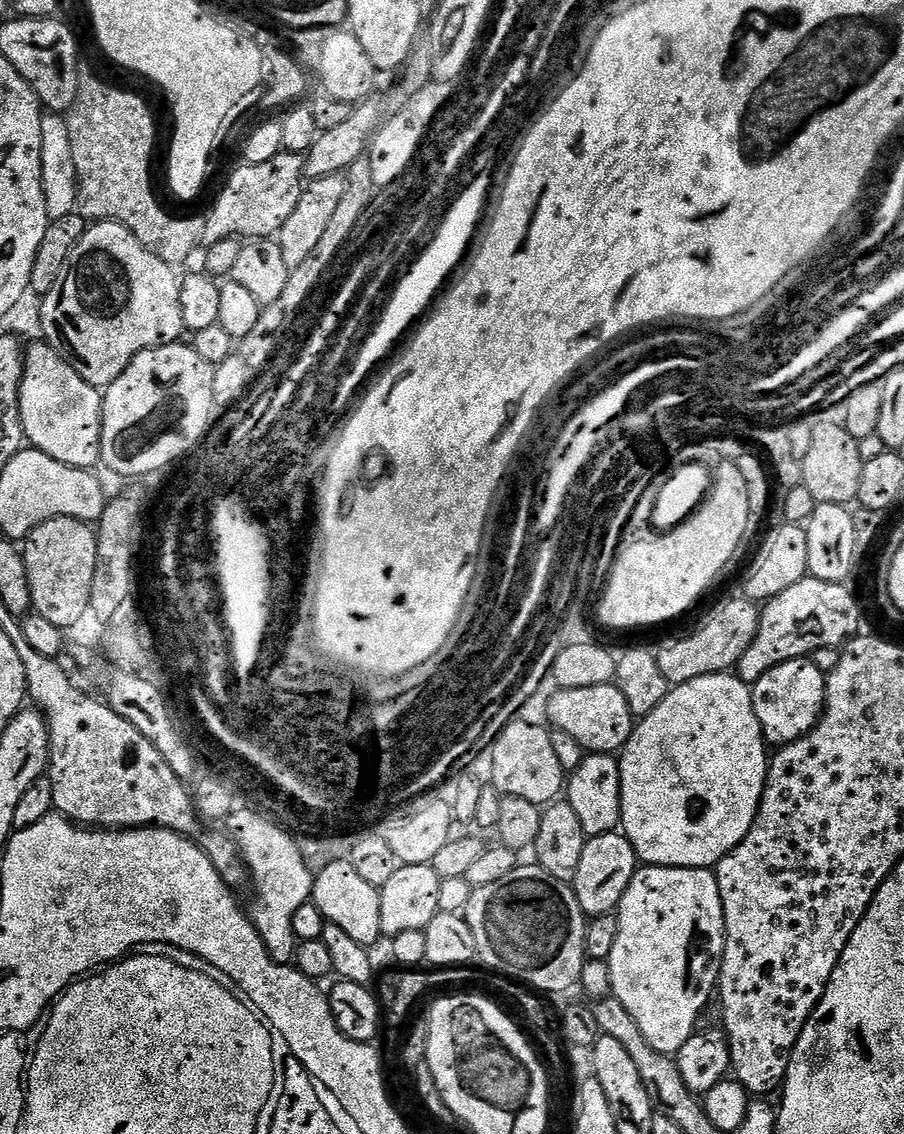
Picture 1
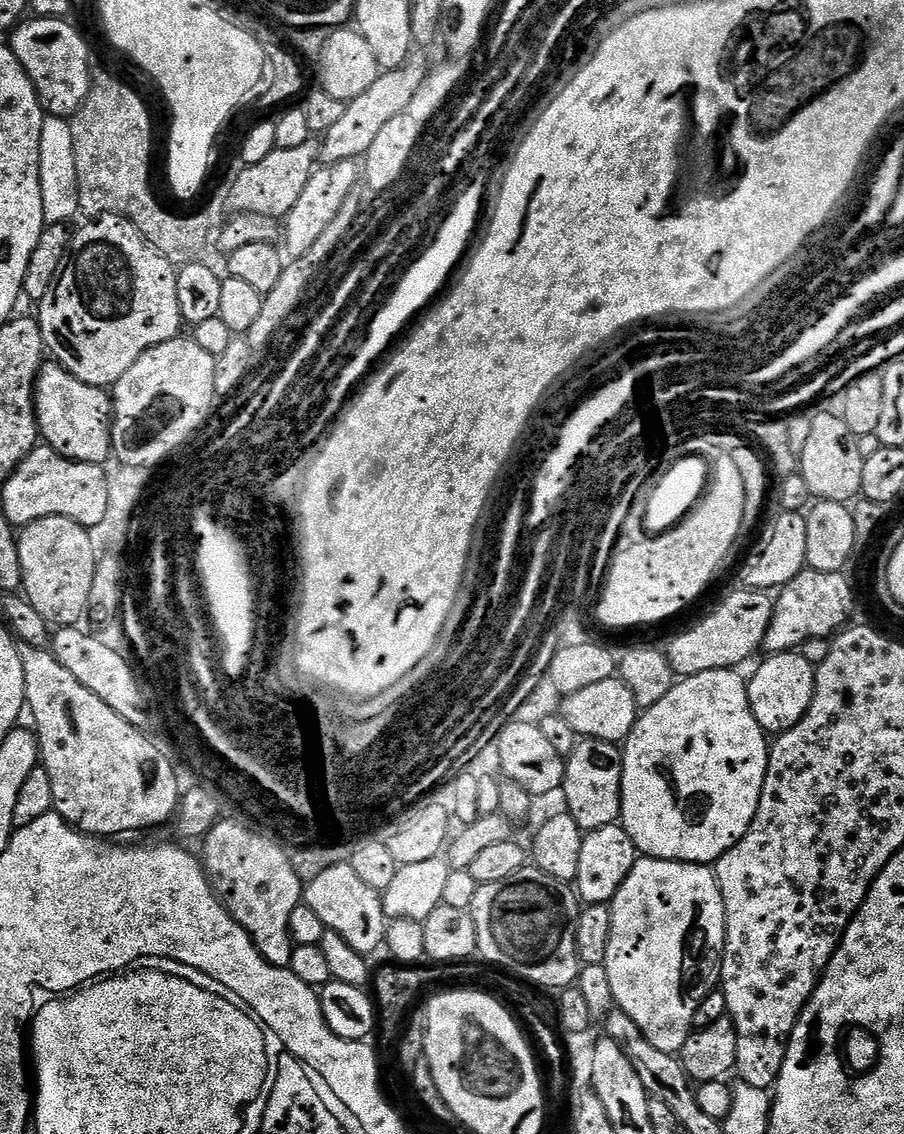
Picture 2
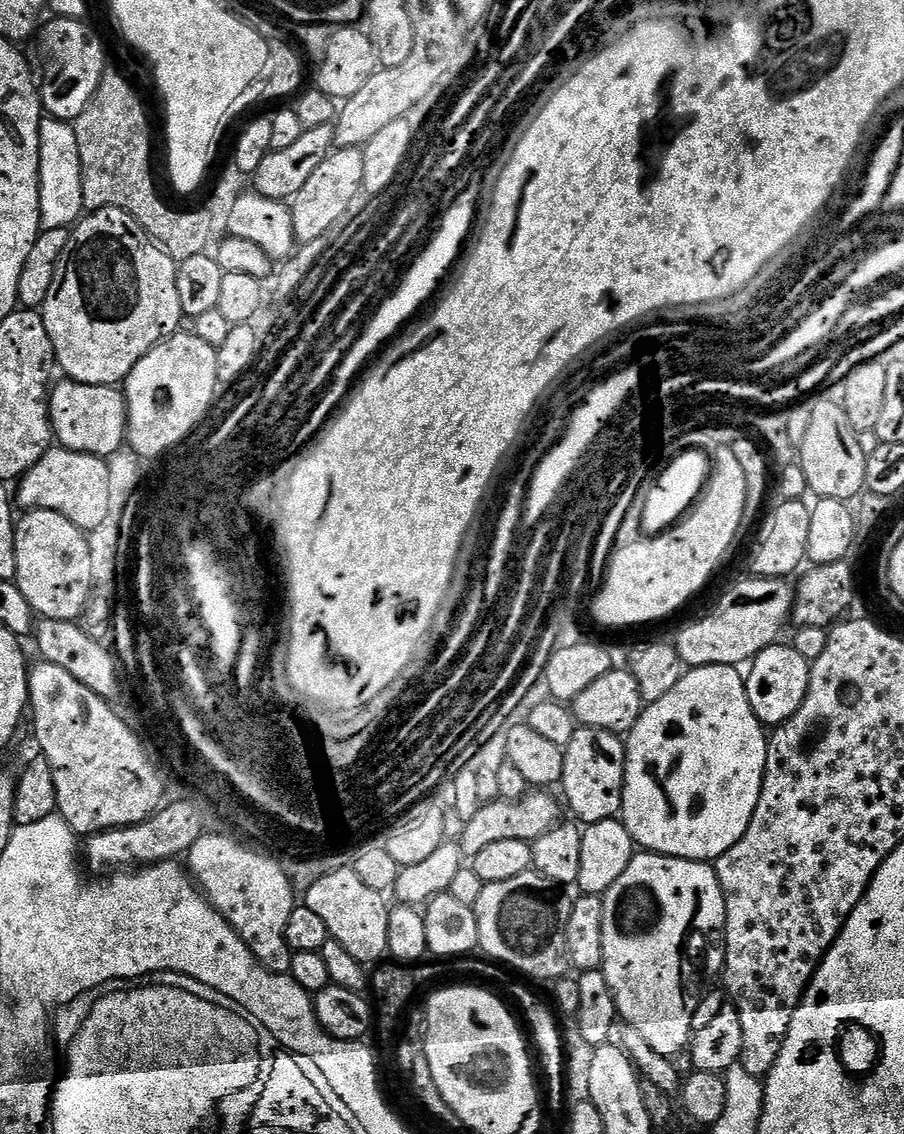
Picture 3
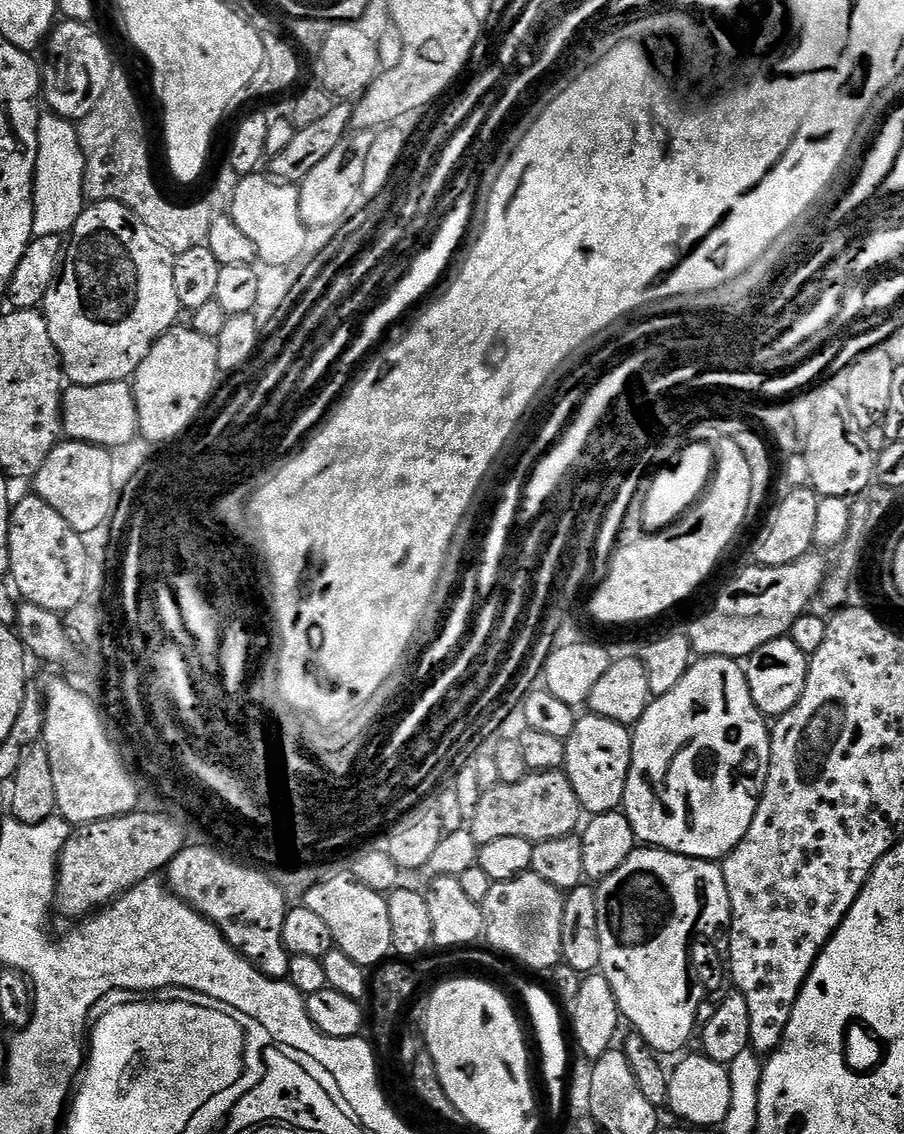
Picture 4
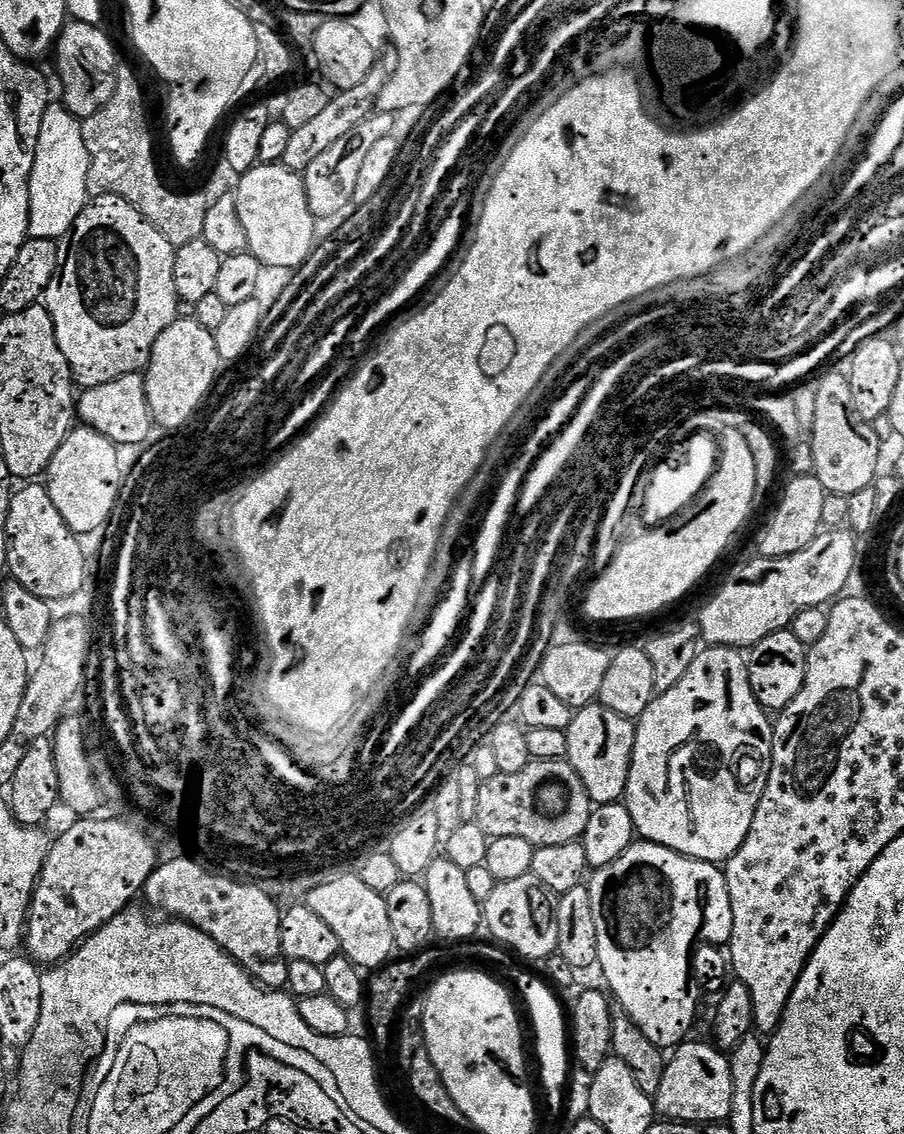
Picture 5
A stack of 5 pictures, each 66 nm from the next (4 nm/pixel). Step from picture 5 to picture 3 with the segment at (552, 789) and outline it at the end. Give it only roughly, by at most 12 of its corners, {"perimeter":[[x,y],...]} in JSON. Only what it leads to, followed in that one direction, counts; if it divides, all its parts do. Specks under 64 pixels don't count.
{"perimeter":[[548,790],[481,804],[458,841],[471,858],[509,838],[531,842],[562,820]]}

